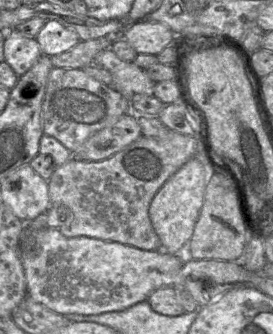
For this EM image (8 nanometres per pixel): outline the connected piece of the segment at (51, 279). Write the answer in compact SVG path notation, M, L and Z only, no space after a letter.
M26 225L18 243L26 281L27 297L62 315L95 315L122 311L137 303L147 301L157 289L182 287L182 267L186 260L185 250L180 254L169 254L161 250L142 250L119 242L105 241L87 236L65 237L58 229L45 227L33 229Z

